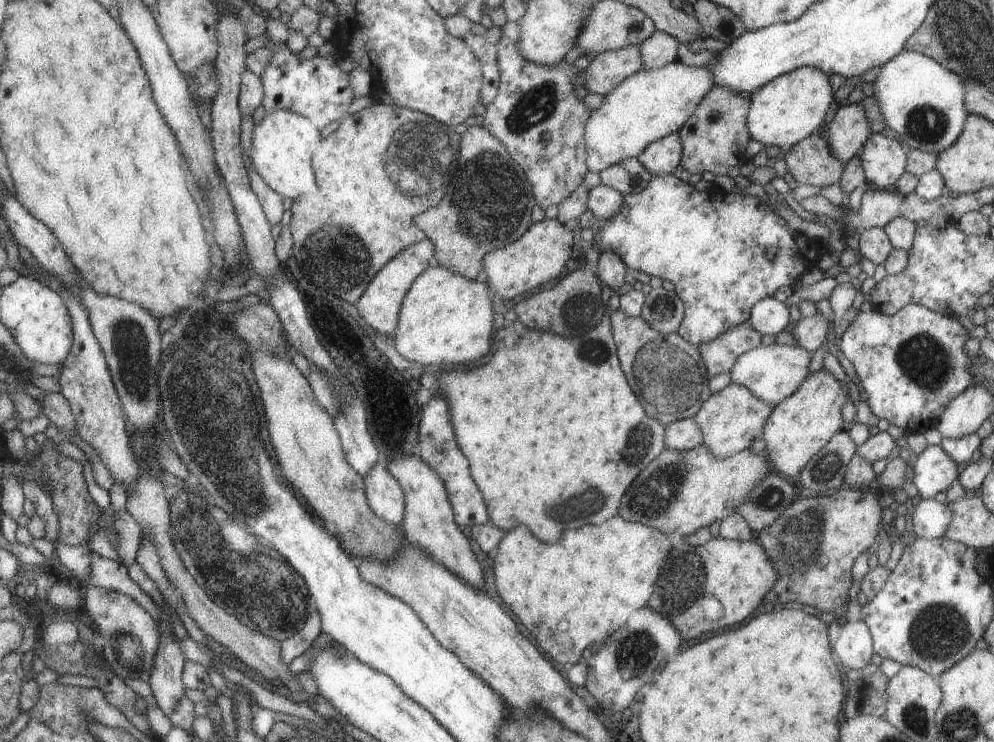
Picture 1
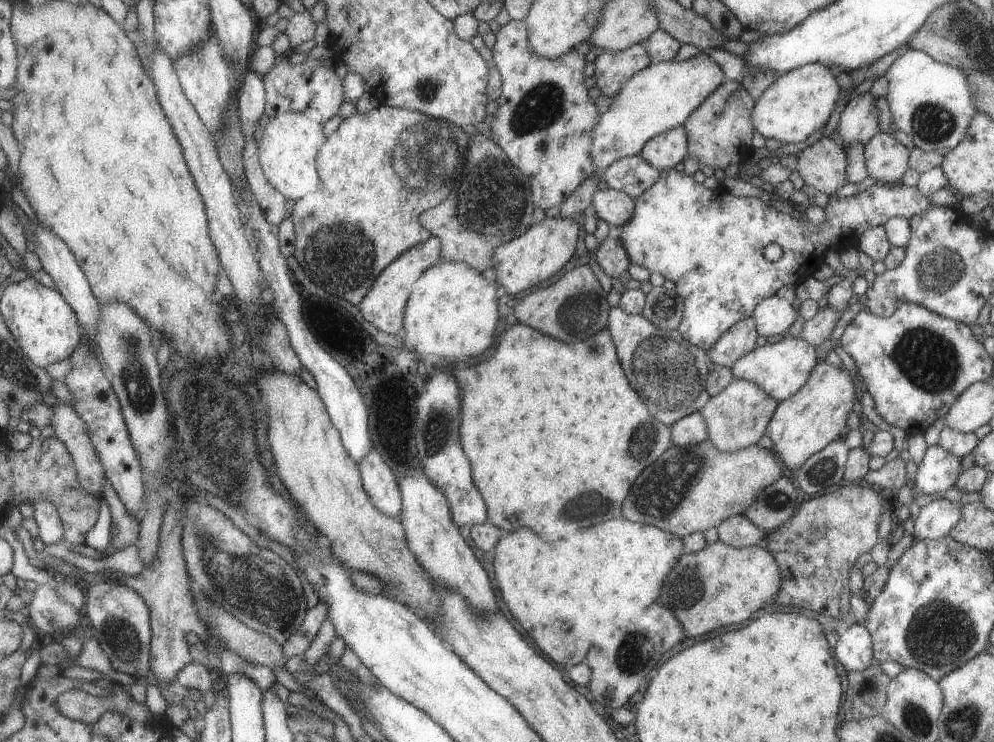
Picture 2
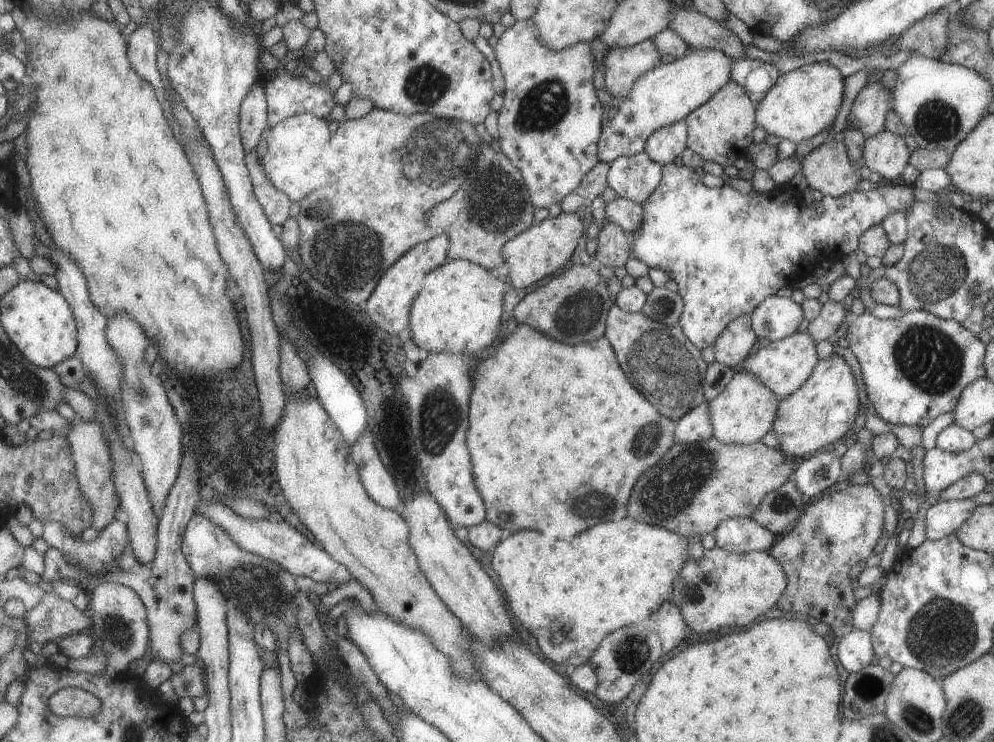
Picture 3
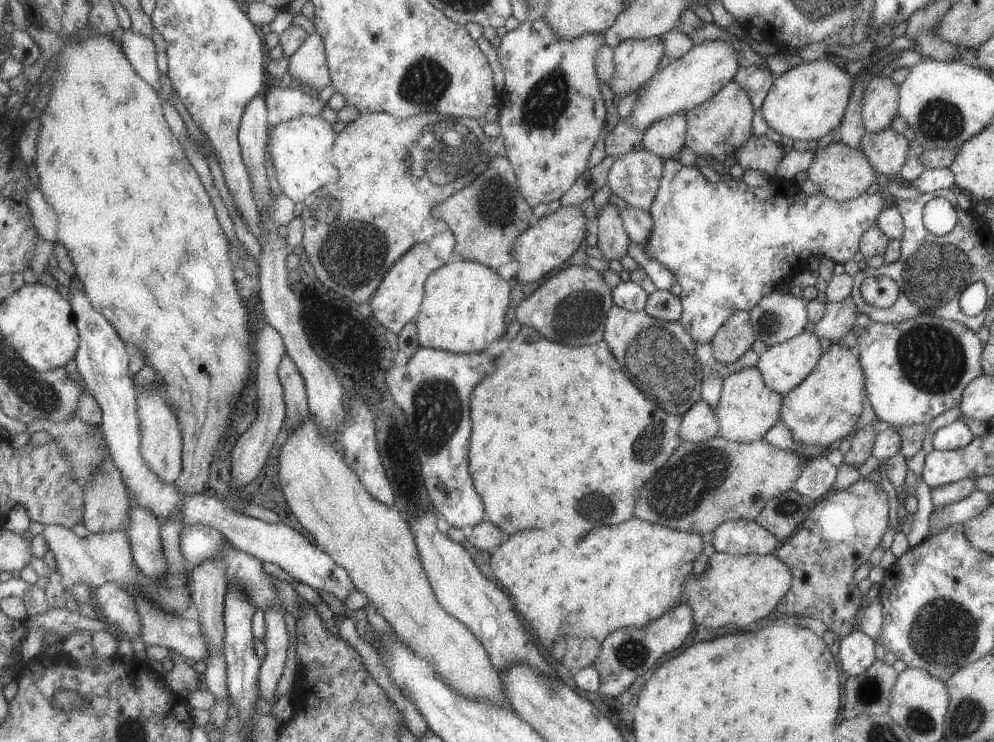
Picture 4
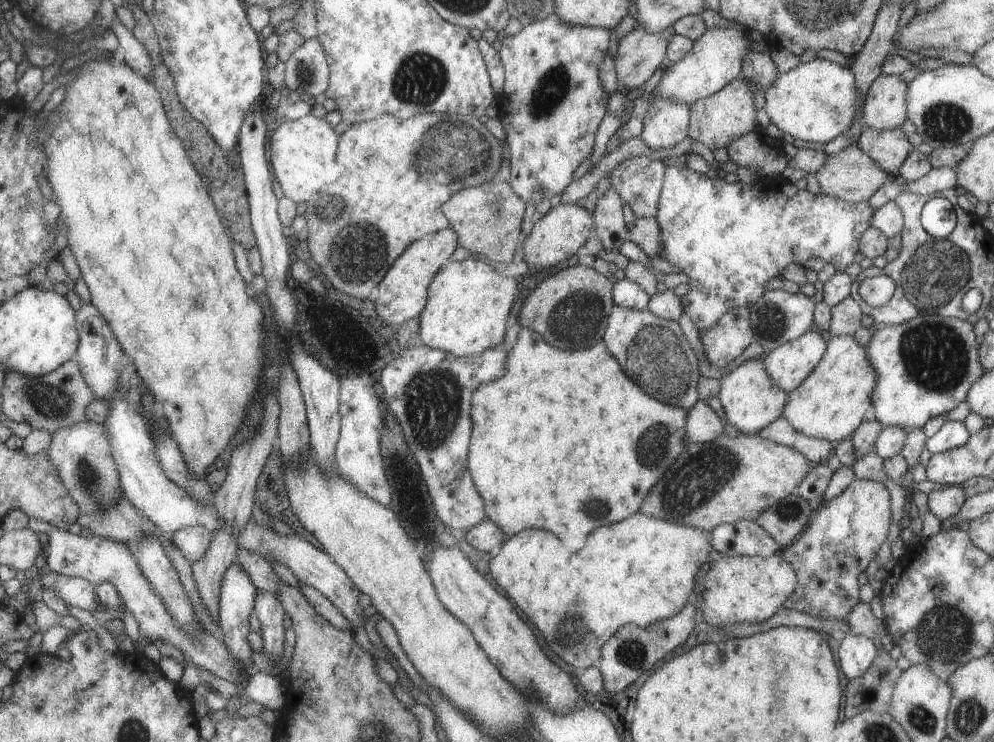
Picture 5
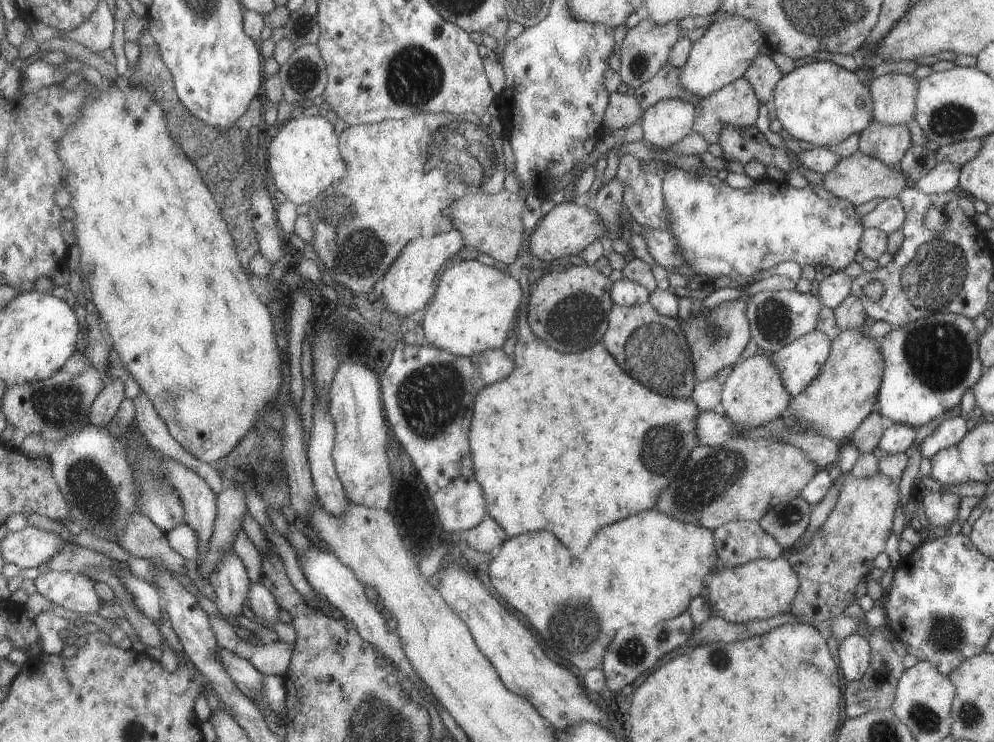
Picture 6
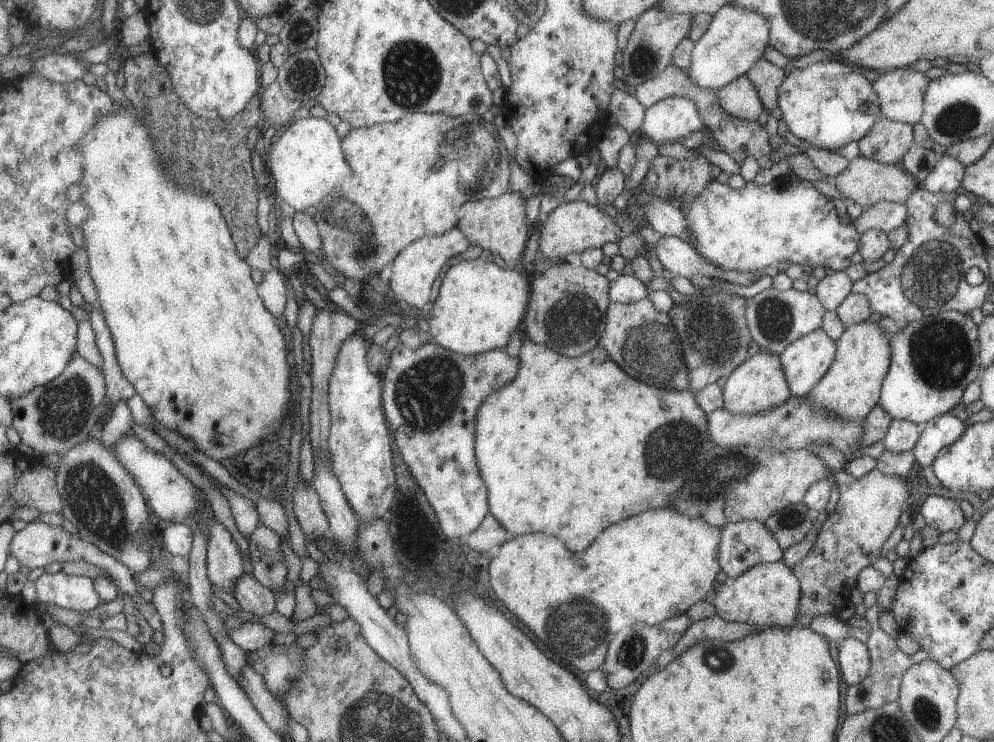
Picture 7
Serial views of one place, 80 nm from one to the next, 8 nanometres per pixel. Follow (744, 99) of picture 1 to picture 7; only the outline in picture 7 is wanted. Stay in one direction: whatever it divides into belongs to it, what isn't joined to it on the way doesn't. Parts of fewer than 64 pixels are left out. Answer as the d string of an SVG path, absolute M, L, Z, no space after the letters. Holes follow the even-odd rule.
M746 74L718 89L717 102L723 112L741 120L755 121L763 110L756 88Z

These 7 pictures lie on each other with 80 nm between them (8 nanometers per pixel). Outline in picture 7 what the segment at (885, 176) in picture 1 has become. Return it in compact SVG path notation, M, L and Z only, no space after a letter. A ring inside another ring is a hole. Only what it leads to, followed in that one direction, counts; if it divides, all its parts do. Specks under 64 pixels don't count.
M880 118L865 136L858 140L858 154L886 165L897 165L913 142L912 125Z

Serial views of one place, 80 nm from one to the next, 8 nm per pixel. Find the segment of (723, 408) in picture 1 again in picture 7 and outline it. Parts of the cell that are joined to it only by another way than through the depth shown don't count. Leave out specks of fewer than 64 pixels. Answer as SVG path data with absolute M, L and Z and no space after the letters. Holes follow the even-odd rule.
M758 350L755 355L745 359L731 375L726 376L722 388L722 403L729 412L753 414L776 407L785 402L790 395L780 357L769 351Z

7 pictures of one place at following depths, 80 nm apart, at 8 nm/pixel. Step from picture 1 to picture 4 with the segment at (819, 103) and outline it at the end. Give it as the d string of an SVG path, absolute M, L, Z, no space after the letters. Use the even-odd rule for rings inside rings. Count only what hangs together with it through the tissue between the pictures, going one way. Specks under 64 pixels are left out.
M820 56L776 75L760 106L761 114L768 128L781 136L813 143L842 122L849 90L852 90L851 76L825 56Z

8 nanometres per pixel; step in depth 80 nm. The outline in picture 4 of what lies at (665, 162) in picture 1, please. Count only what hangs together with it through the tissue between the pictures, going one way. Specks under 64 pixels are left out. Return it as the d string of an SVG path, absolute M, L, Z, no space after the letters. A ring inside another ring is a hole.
M677 113L653 122L644 132L640 140L645 151L655 156L669 159L670 156L684 146L687 138L687 118Z

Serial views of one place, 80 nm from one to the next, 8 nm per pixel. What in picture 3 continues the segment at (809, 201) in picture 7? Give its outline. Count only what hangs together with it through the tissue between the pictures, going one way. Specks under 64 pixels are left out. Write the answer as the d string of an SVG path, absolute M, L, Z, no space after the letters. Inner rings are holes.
M671 161L670 163L664 164L663 178L661 178L660 184L641 205L643 209L642 223L639 225L639 228L635 228L631 233L634 236L632 256L643 262L643 264L646 264L647 267L660 268L669 275L671 280L676 282L678 293L683 298L683 306L680 317L678 318L678 324L684 329L684 335L688 337L694 345L697 345L697 348L702 349L715 342L717 335L724 330L730 320L736 319L742 314L750 315L751 311L755 310L766 296L775 294L783 284L793 288L794 284L804 278L807 268L803 266L803 256L805 256L805 250L811 250L811 248L813 248L815 236L821 234L821 238L823 238L823 240L821 240L821 252L823 252L821 256L845 256L856 252L859 249L860 235L863 234L864 231L867 231L869 227L879 225L884 219L884 216L888 215L890 212L901 211L905 214L906 210L912 205L912 202L915 201L909 189L911 187L912 186L905 185L899 186L899 183L896 182L896 186L891 188L884 182L882 186L879 185L875 190L871 191L861 192L853 190L849 194L840 197L822 196L821 200L814 202L813 208L805 208L805 206L801 204L801 198L799 198L799 196L797 196L797 200L795 200L793 188L791 188L788 183L781 183L768 193L757 192L753 189L747 193L741 193L729 185L724 184L719 187L709 187L703 185L703 182L693 169L685 167L684 165L676 166L673 161ZM797 210L799 210L799 214L797 214ZM831 234L835 234L833 240L829 238ZM829 240L831 240L831 242L829 242Z

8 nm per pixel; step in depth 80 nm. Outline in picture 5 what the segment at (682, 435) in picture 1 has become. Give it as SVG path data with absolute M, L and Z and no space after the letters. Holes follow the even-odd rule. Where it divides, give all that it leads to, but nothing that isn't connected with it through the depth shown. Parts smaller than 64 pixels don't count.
M699 400L688 410L686 430L689 430L689 442L697 444L711 443L727 432L722 415Z

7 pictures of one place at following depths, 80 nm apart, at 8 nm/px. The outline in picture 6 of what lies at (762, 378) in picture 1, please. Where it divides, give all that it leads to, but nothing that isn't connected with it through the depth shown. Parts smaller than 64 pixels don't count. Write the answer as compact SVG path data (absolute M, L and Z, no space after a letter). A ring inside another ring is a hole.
M815 328L769 354L769 358L792 398L820 374L829 354L829 340Z

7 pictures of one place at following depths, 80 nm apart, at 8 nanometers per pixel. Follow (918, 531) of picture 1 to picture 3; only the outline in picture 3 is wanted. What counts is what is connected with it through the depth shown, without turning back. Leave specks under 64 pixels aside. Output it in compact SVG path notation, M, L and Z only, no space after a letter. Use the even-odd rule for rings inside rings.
M970 498L935 502L925 513L926 538L937 540L955 532L956 528L970 517L976 506Z

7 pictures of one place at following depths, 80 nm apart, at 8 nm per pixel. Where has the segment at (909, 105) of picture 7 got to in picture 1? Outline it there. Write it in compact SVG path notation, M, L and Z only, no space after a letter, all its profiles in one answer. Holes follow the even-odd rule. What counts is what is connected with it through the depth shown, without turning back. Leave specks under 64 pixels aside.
M859 103L841 105L828 118L825 125L825 136L830 152L843 164L851 160L857 150L867 142L871 136L869 120L864 108Z

